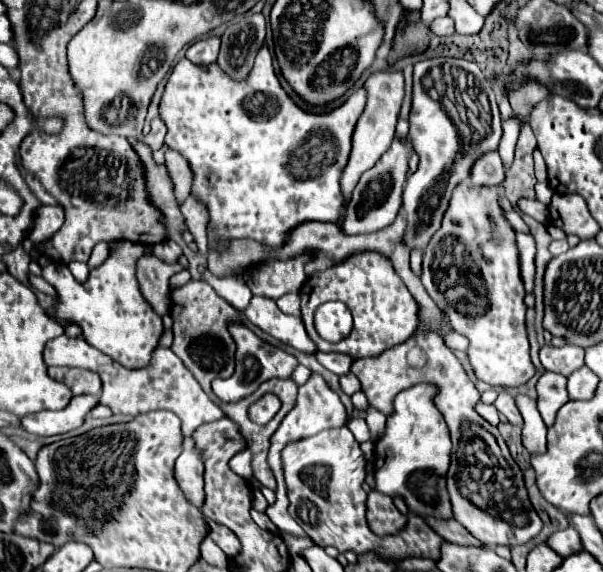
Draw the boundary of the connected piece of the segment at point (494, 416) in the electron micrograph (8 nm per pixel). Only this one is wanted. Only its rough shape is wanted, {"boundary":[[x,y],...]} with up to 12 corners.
{"boundary":[[478,402],[476,412],[492,426],[498,426],[498,410]]}

